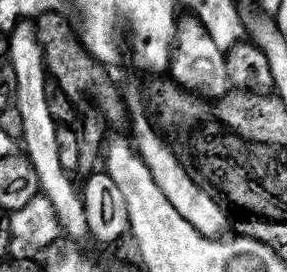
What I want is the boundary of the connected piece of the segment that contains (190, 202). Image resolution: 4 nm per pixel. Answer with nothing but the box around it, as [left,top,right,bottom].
[125,88,229,238]

